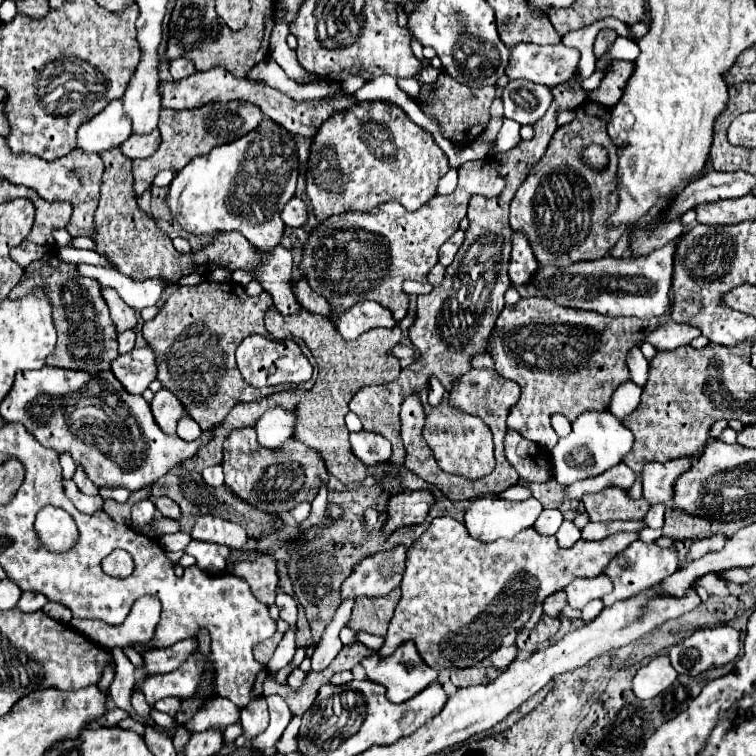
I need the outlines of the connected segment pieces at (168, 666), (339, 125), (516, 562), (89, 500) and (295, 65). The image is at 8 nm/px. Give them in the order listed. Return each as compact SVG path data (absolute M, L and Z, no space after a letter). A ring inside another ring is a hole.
M187 638L181 642L175 642L173 646L167 648L157 648L147 652L145 658L145 670L151 674L165 674L177 670L189 654L195 654L199 648L199 642L195 638Z
M385 100L359 102L347 110L333 112L313 136L307 168L307 198L311 200L317 222L347 210L371 212L379 204L391 200L401 202L407 210L417 210L435 196L437 180L447 174L447 170L449 158L437 146L433 134L415 124L397 104Z
M451 516L435 518L429 524L429 528L407 550L407 568L401 580L403 596L395 608L395 616L385 636L385 644L381 646L379 652L393 654L399 642L413 640L423 660L433 668L473 666L485 660L491 652L495 652L507 634L523 628L535 604L541 604L547 596L563 590L577 576L591 578L601 574L607 562L611 562L621 550L625 550L635 540L637 540L635 532L617 532L597 542L581 538L575 546L561 548L557 544L557 538L543 536L535 528L527 528L511 540L501 538L495 542L479 542L471 538L463 522Z
M61 480L63 484L63 490L65 490L65 496L75 504L77 510L81 510L83 514L93 514L97 510L103 508L103 498L101 496L85 496L73 480Z
M281 14L275 16L275 24L273 24L273 32L271 32L271 58L285 70L285 74L289 78L293 78L293 80L309 78L309 70L305 70L299 64L295 50L287 46L287 42L285 42L287 34L289 34L289 26L287 26L285 18Z

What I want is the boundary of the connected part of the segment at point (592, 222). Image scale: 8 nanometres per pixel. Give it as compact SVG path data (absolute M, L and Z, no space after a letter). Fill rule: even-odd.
M587 100L573 112L573 122L555 130L547 152L531 168L511 202L511 228L521 230L531 240L539 266L547 262L569 266L579 260L603 258L625 232L623 226L611 230L605 224L607 214L617 206L617 148L607 134L609 116L601 116L609 108ZM591 144L607 150L609 162L603 170L595 170L583 162L583 150Z

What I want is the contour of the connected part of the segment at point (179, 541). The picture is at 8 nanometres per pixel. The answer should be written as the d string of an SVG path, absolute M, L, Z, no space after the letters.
M175 532L175 534L167 534L161 538L161 546L171 552L171 550L183 550L187 544L191 542L191 536L185 532Z

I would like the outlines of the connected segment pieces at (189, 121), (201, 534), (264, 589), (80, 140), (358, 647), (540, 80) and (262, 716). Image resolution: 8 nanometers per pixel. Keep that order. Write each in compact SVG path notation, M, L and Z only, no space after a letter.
M227 102L227 104L211 104L211 106L201 106L197 110L161 110L159 118L159 130L161 130L161 146L159 150L145 158L145 160L133 160L133 178L135 178L135 194L141 196L151 184L153 178L165 170L171 168L173 172L181 170L187 166L195 156L207 154L211 148L235 142L237 138L249 134L259 126L263 120L263 112L259 106L251 102Z
M203 514L197 518L191 530L191 536L201 542L223 544L231 550L241 550L249 540L245 530L239 524L219 518L219 516L211 516L211 514Z
M257 552L255 560L229 562L227 572L245 580L259 602L267 606L275 602L275 586L279 576L277 576L277 562L271 554Z
M111 102L103 114L87 120L77 130L77 148L91 154L121 146L131 136L131 122L123 114L121 102Z
M356 642L347 648L342 648L336 658L329 665L327 674L336 674L345 670L351 671L359 664L361 658L369 656L371 650L360 642Z
M519 42L511 48L511 58L505 68L511 80L527 78L543 86L557 86L573 78L579 64L579 50L565 44L539 46Z
M265 696L251 700L249 706L245 706L241 710L241 724L243 724L245 734L240 735L235 740L236 747L248 746L253 742L255 736L259 736L261 732L267 730L267 726L269 726L269 712L267 712Z

